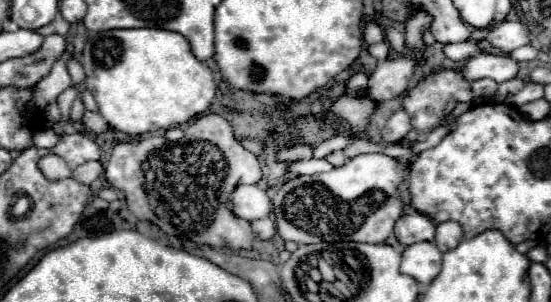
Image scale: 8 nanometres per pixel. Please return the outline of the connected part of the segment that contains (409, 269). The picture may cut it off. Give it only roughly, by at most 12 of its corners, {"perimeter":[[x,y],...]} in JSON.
{"perimeter":[[433,242],[403,250],[401,272],[421,284],[439,274],[443,254]]}

